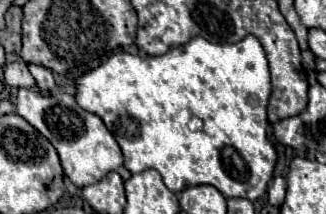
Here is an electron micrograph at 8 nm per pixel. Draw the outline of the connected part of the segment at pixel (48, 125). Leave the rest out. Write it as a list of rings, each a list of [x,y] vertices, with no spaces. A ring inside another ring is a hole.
[[[19,89],[17,95],[17,113],[31,123],[49,143],[57,149],[65,175],[79,187],[97,183],[109,171],[117,171],[123,165],[123,153],[117,145],[111,131],[105,127],[103,119],[95,113],[83,111],[79,103],[75,103],[75,95],[71,93],[41,93],[35,89]]]

